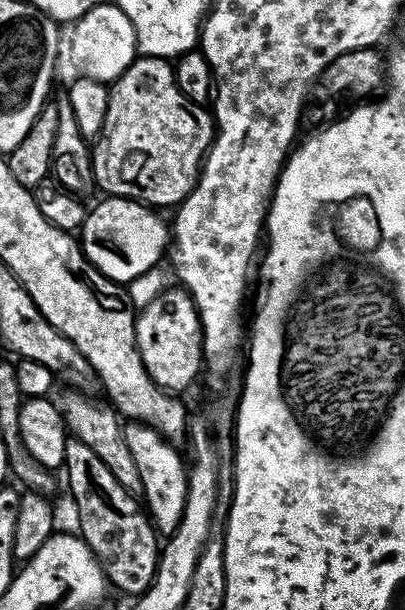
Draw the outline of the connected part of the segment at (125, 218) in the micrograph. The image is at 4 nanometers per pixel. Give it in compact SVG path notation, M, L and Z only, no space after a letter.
M108 195L94 209L87 213L87 219L81 229L81 247L88 260L101 263L110 257L117 262L119 272L125 279L131 280L142 272L147 272L151 264L147 261L147 244L156 244L157 247L168 247L169 228L163 224L151 224L147 217L149 211L146 203L138 200L129 200L125 196Z

